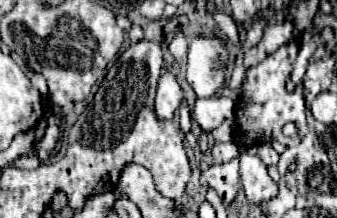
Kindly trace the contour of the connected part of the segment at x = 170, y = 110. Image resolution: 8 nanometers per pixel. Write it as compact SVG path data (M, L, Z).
M163 70L159 78L159 86L157 86L157 96L155 96L157 118L167 118L167 120L173 118L181 100L183 100L183 92L175 74Z

